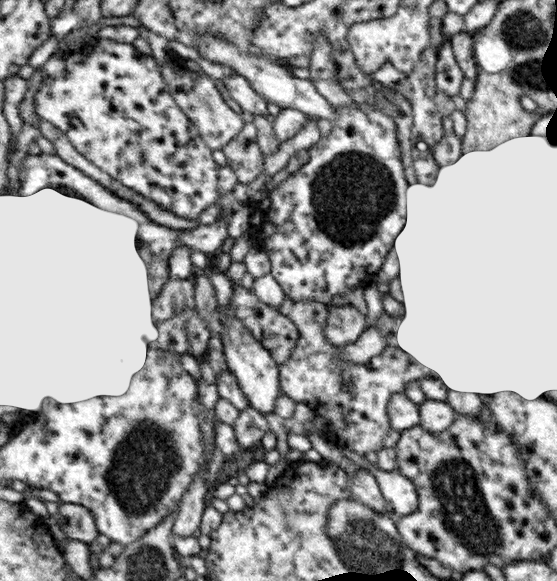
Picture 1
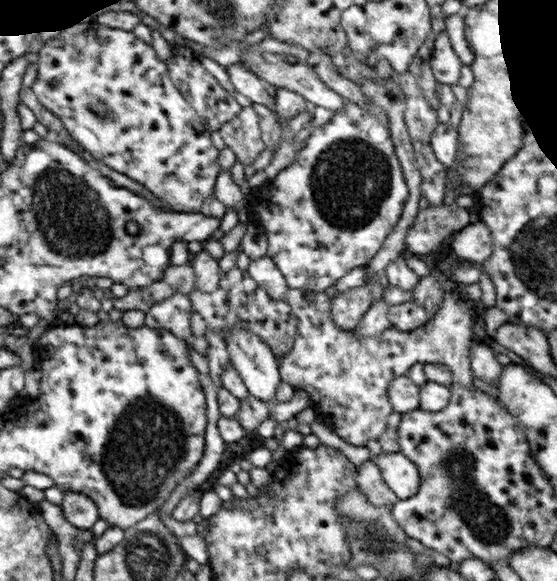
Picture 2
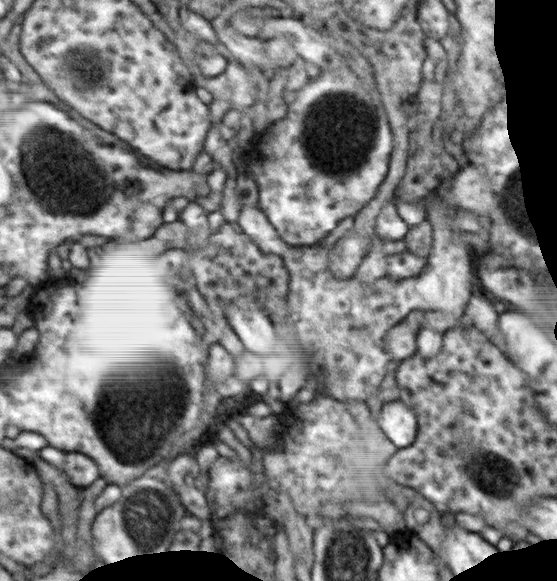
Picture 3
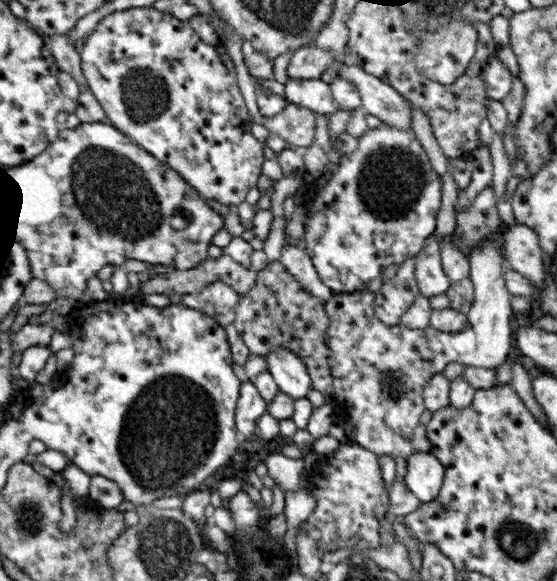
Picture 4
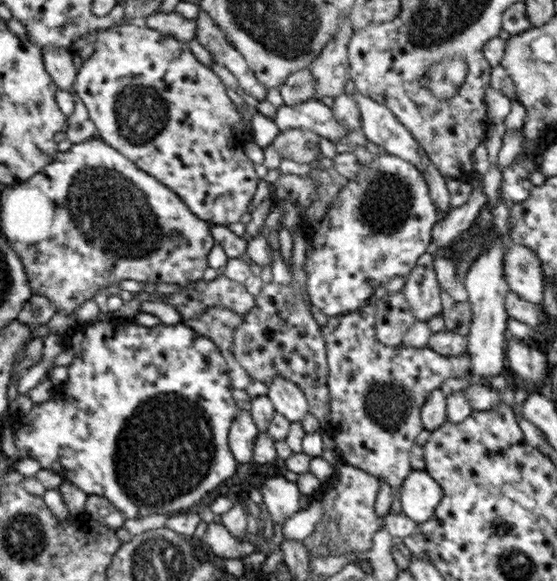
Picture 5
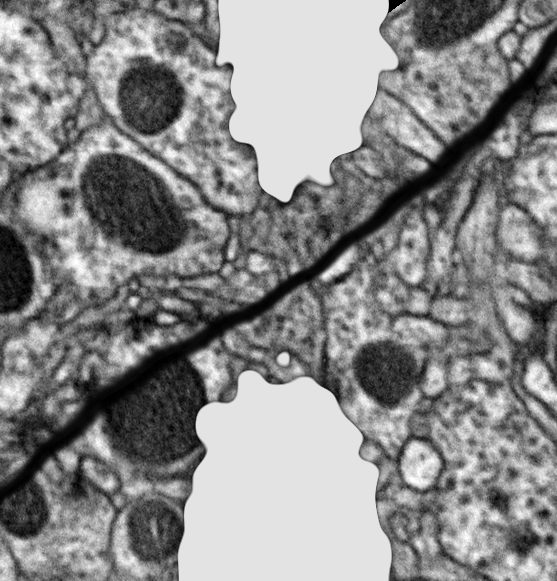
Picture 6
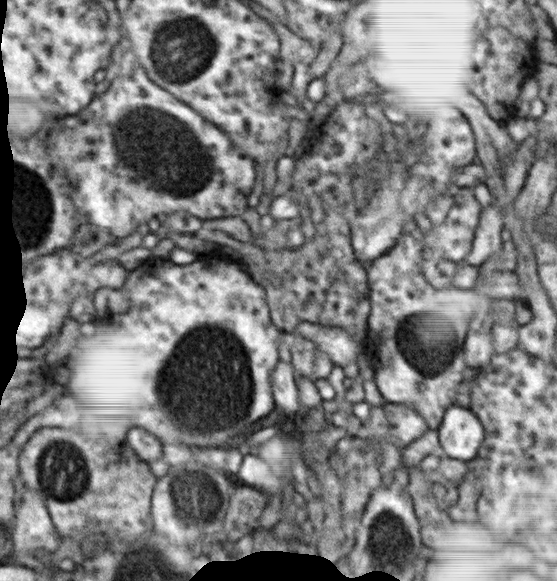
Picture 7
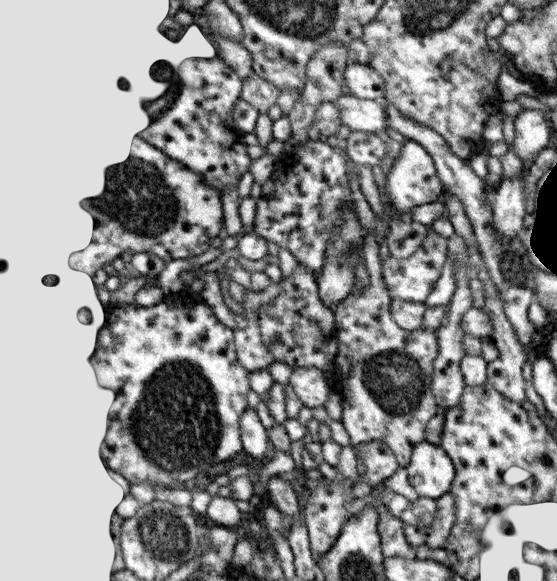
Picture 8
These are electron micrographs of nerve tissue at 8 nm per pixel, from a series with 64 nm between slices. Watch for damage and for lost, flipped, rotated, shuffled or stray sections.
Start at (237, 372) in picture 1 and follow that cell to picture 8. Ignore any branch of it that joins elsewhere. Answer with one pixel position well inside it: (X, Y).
(313, 388)

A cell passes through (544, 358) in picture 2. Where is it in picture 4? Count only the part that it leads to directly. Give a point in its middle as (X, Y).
(541, 348)

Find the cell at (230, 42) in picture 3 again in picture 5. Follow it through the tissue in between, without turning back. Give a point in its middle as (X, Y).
(313, 115)

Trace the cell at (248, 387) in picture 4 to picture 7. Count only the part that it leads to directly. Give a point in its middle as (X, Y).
(285, 379)

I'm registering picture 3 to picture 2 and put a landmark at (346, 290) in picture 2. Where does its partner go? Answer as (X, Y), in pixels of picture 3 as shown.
(338, 241)

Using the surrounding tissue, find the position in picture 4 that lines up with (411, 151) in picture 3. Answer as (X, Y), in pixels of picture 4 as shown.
(461, 207)

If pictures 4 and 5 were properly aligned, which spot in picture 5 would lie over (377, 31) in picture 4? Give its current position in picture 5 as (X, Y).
(373, 52)

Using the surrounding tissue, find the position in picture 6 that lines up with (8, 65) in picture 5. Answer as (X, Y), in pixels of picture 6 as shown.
(15, 49)

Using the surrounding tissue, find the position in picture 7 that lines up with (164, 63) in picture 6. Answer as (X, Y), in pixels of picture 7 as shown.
(197, 16)

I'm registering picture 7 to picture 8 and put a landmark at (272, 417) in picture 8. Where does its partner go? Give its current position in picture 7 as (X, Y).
(305, 376)

